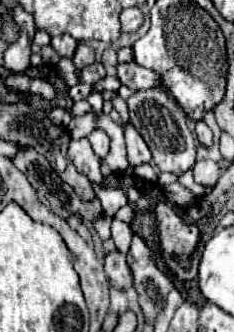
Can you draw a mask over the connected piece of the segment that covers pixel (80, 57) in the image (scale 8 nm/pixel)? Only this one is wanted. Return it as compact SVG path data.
M77 44L73 62L75 62L75 66L77 66L79 70L81 70L83 66L87 66L87 64L93 64L93 62L95 62L95 52L93 52L93 48L89 48L89 46L85 46L85 44Z

